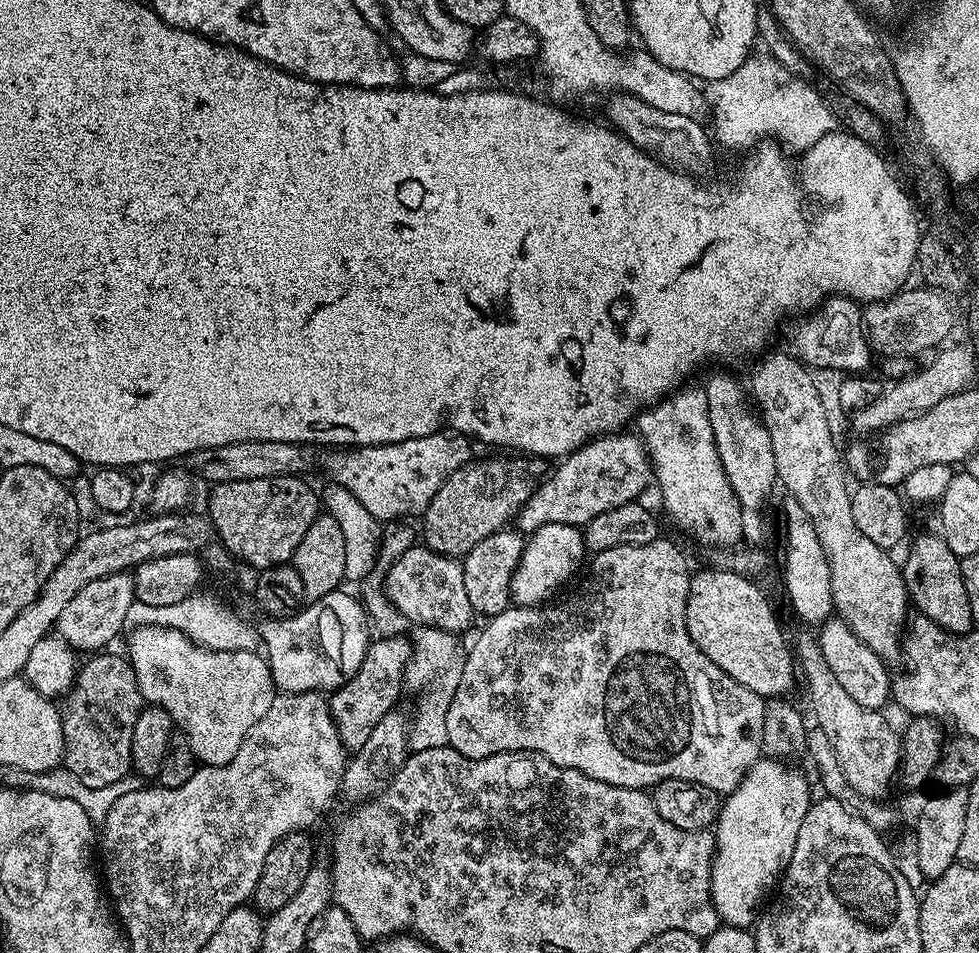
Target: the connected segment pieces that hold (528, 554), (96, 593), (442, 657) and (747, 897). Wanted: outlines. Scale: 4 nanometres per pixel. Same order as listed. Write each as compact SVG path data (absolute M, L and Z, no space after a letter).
M551 524L531 533L522 550L522 558L512 572L511 603L522 608L534 608L551 601L552 591L562 587L575 574L584 555L584 533L575 524Z
M131 571L115 572L106 578L98 578L98 582L90 582L90 586L82 586L74 599L58 614L54 632L60 636L77 653L92 654L104 650L108 644L128 624L128 616L137 603L136 581Z
M419 627L412 636L413 654L404 671L405 687L411 691L424 692L424 699L418 714L413 715L409 729L409 749L421 752L426 749L444 748L448 745L449 735L446 729L446 712L449 702L460 680L460 668L463 664L462 648L456 642L457 637L450 632L440 631L437 628Z
M757 760L749 766L740 785L723 797L724 805L719 805L715 813L712 901L721 925L751 929L762 905L773 895L787 870L802 818L814 800L808 793L807 778L798 769L788 767L792 766L782 760Z

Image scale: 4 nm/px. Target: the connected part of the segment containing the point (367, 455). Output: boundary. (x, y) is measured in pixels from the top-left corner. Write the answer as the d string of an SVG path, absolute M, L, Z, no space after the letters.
M439 432L402 443L361 445L335 451L328 470L331 481L349 489L376 520L393 522L428 508L446 478L471 461L470 444L469 437Z

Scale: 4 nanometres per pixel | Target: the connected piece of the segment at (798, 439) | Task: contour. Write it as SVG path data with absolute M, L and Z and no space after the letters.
M765 351L759 357L761 360L753 366L752 377L746 384L770 434L777 481L781 485L784 483L787 495L796 500L798 506L802 506L802 510L806 510L814 526L814 534L826 554L826 562L830 568L832 607L835 615L844 620L846 626L854 630L854 634L858 634L858 638L862 638L862 642L866 642L870 650L874 650L874 654L881 656L885 662L891 661L891 656L901 655L902 637L905 635L906 621L910 616L910 601L901 565L897 561L895 564L885 549L874 546L874 542L870 542L870 538L866 538L866 534L862 534L862 530L854 526L852 492L844 481L846 468L842 463L842 452L841 449L840 452L836 449L836 444L832 441L832 424L828 421L828 408L820 397L819 386L812 381L813 373L800 361L788 355L787 351L767 352Z

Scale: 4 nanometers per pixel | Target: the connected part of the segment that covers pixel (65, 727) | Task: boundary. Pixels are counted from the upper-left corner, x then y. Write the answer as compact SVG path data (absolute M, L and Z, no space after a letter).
M112 650L89 655L85 659L88 661L79 665L76 682L62 700L62 764L87 786L113 785L133 771L134 721L140 713L142 701L132 665L123 655L120 656L115 656Z

